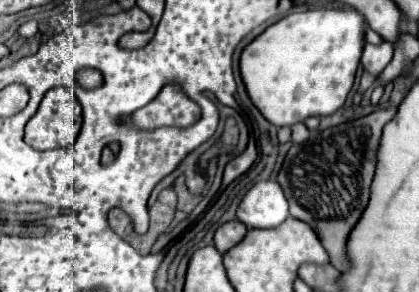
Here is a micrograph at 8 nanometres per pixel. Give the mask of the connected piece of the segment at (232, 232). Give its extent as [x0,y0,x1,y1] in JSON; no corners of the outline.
[214,220,248,252]

